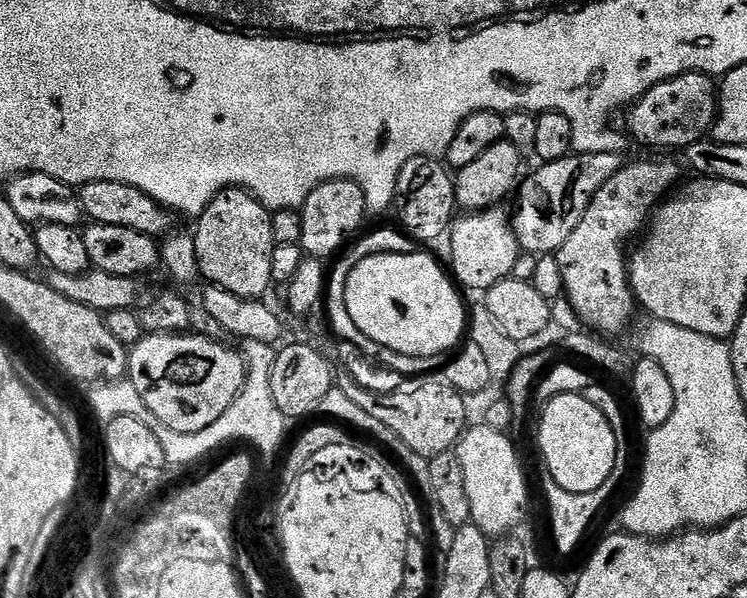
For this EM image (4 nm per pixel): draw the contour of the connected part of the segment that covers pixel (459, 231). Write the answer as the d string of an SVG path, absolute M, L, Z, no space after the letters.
M504 210L464 214L453 223L450 229L450 237L452 236L452 268L450 267L450 272L454 277L455 283L461 289L468 292L487 292L490 286L509 279L515 273L512 271L515 270L520 256L522 257L522 249L516 237L516 231L512 229L509 213L500 211Z

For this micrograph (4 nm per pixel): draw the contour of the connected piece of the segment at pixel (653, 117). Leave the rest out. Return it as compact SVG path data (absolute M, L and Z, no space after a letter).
M681 72L670 80L655 84L627 109L628 128L636 140L652 148L683 150L711 133L716 122L718 84L707 72Z

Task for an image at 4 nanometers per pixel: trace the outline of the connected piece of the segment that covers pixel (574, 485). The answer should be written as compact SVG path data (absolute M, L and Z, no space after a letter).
M564 393L543 405L540 416L540 452L544 455L543 467L554 474L554 479L562 489L574 494L586 494L587 491L598 490L609 478L615 468L616 443L614 430L610 430L610 422L602 418L602 410L590 402L581 393Z

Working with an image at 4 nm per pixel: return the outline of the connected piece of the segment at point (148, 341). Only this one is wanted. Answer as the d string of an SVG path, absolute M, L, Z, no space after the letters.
M175 332L144 334L130 348L127 379L142 394L142 402L150 406L154 418L170 430L194 434L206 430L210 422L218 422L242 390L246 365L239 351L227 348L208 336L192 336Z

